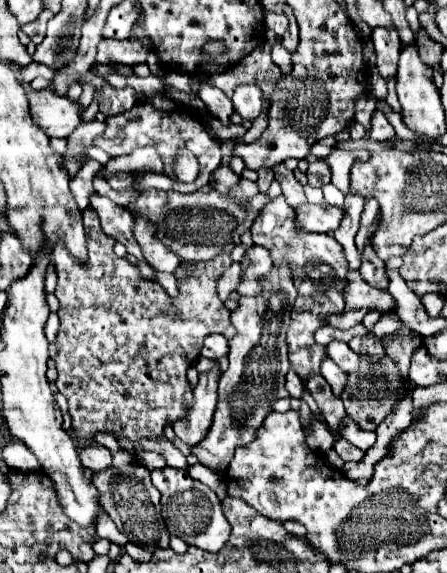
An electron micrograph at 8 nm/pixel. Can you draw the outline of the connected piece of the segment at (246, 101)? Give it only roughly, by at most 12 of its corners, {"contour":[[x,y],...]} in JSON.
{"contour":[[238,86],[234,110],[254,122],[262,112],[258,86]]}

